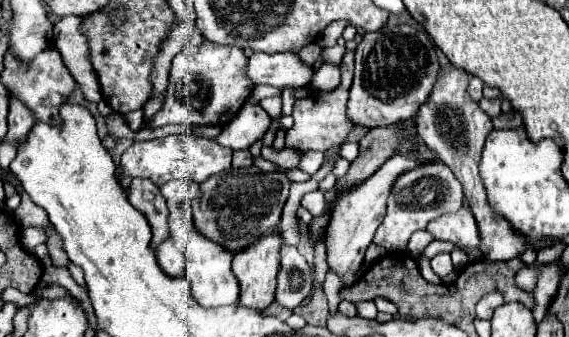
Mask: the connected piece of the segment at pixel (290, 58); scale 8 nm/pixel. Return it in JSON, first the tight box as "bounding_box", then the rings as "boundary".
{"bounding_box":[247,52,313,86],"boundary":[[[255,52],[247,62],[247,76],[253,84],[267,84],[267,86],[309,86],[313,70],[311,66],[303,64],[297,54],[263,54]]]}

